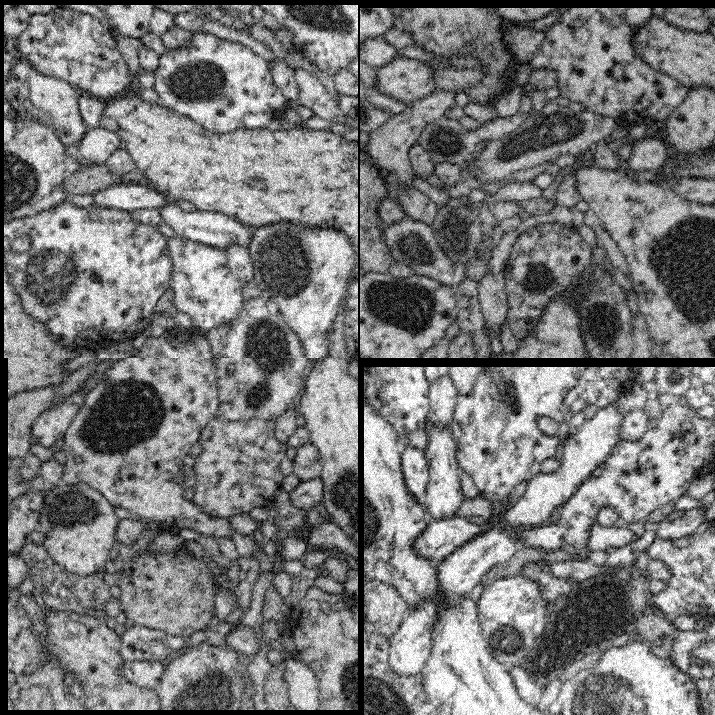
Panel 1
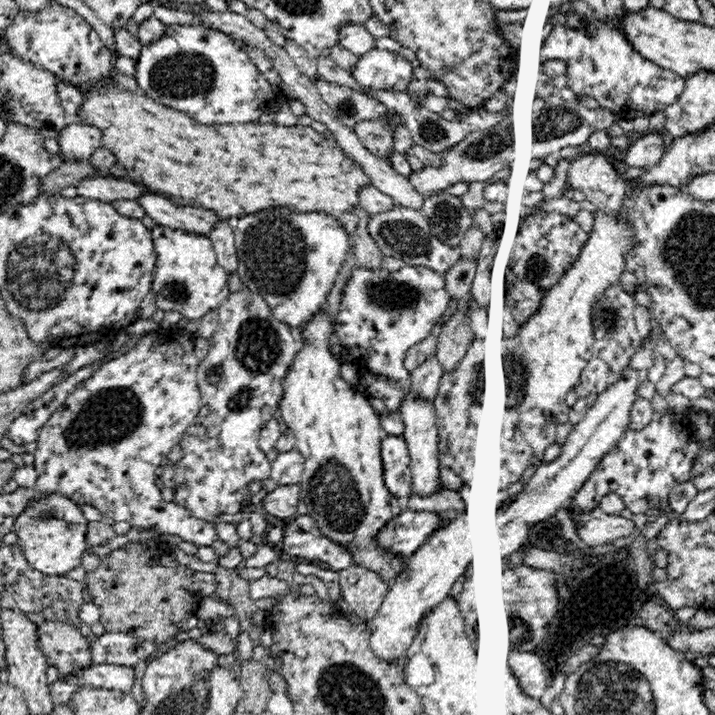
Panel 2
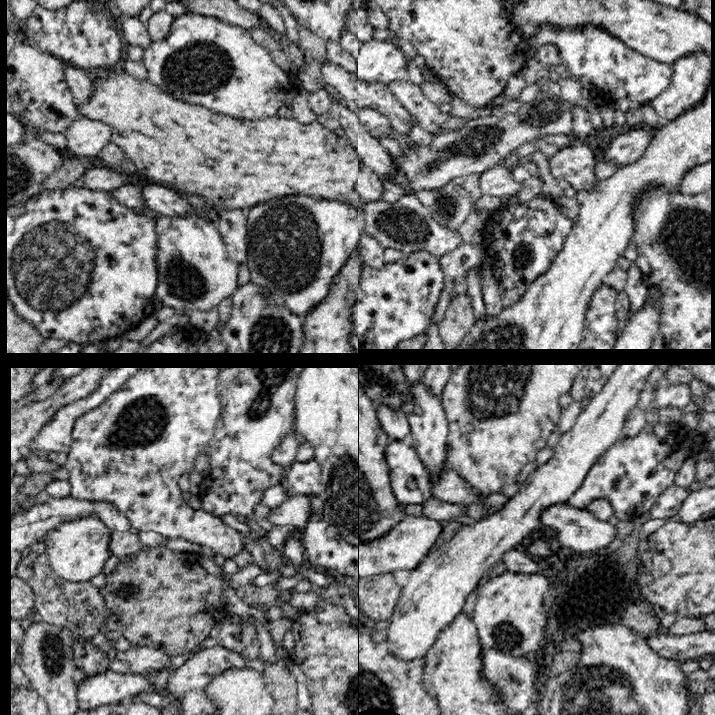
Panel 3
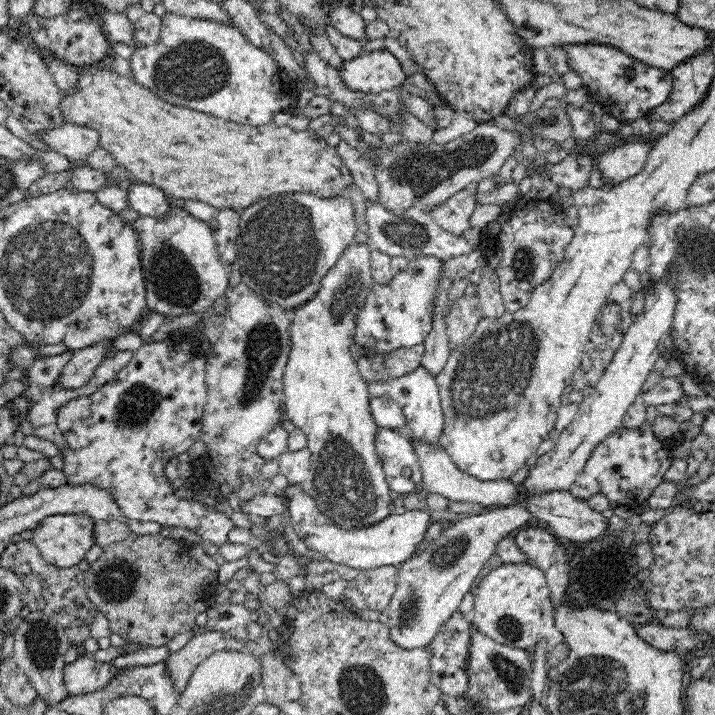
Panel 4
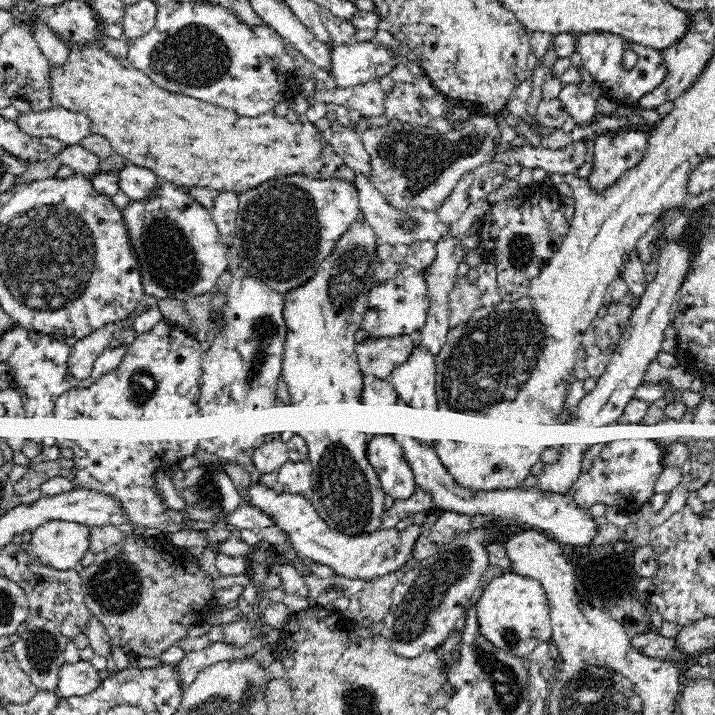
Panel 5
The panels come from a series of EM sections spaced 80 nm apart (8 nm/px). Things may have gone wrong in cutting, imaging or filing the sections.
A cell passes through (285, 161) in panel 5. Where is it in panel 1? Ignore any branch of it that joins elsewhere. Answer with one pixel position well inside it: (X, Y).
(262, 177)

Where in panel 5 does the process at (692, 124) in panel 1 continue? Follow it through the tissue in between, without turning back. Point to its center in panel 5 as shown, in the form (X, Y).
(686, 61)

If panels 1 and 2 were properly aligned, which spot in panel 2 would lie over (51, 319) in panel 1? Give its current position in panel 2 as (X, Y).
(39, 314)

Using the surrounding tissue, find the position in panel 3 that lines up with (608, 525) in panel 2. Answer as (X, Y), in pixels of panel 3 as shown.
(597, 531)

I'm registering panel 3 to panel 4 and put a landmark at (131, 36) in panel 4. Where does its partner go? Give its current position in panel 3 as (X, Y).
(137, 31)

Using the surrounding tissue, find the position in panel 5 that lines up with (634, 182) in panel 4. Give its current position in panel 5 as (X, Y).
(634, 170)

